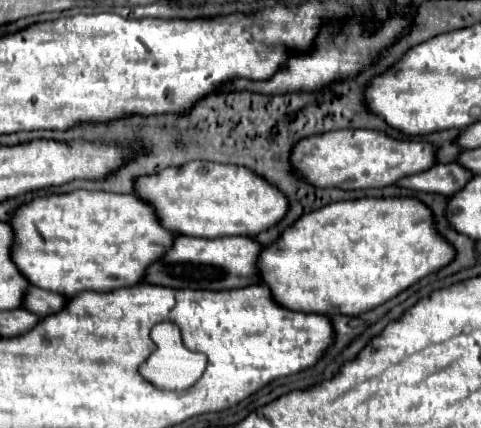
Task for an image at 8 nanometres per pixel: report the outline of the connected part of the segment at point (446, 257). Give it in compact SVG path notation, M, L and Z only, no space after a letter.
M392 196L392 198L358 198L358 200L342 200L342 202L334 202L328 206L322 206L320 210L314 210L310 214L304 214L294 226L286 228L284 234L280 236L280 240L268 244L264 248L264 258L260 260L260 266L264 266L264 282L270 286L272 296L276 298L276 302L280 302L286 308L292 310L300 310L300 312L314 312L314 314L348 314L348 316L358 316L364 314L388 300L392 300L394 296L398 296L400 292L404 292L408 286L420 282L422 278L442 270L444 266L448 266L452 260L456 258L456 248L436 230L436 222L434 222L434 214L432 210L418 198L402 198L402 196Z

